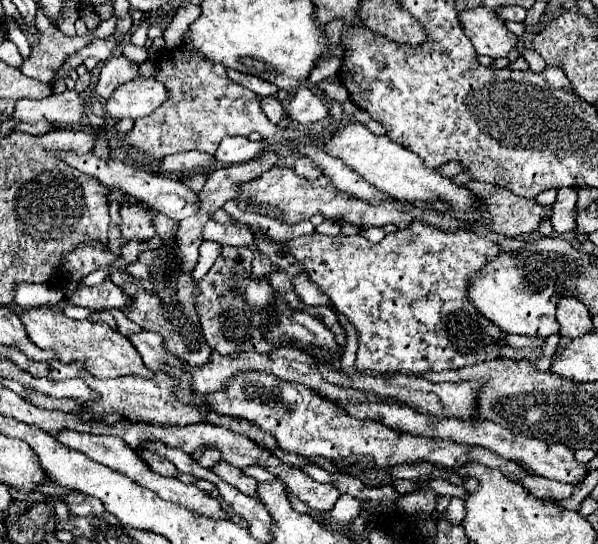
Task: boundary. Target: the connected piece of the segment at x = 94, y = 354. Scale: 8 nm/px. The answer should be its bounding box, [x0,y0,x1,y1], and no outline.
[22,306,152,378]

